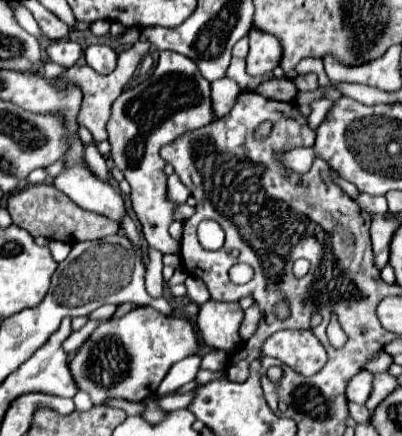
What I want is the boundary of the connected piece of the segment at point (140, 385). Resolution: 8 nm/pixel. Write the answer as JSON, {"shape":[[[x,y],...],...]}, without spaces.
{"shape":[[[140,306],[128,312],[124,318],[100,324],[98,330],[86,340],[86,344],[72,356],[70,370],[78,382],[78,388],[86,390],[94,404],[102,404],[106,398],[144,402],[156,394],[158,384],[174,362],[196,352],[198,336],[188,320],[168,320],[158,310]]]}

